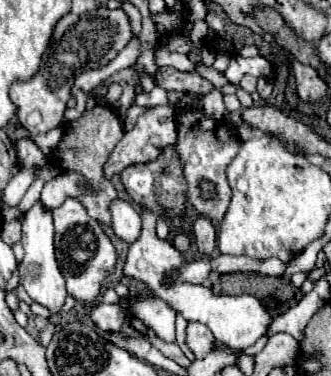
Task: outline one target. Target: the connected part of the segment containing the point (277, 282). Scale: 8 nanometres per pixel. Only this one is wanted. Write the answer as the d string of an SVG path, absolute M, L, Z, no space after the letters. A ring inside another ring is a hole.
M223 274L217 284L213 284L215 294L241 295L253 294L263 302L263 306L275 316L277 304L293 306L305 294L301 288L295 288L291 280L283 276L263 276L263 274Z

